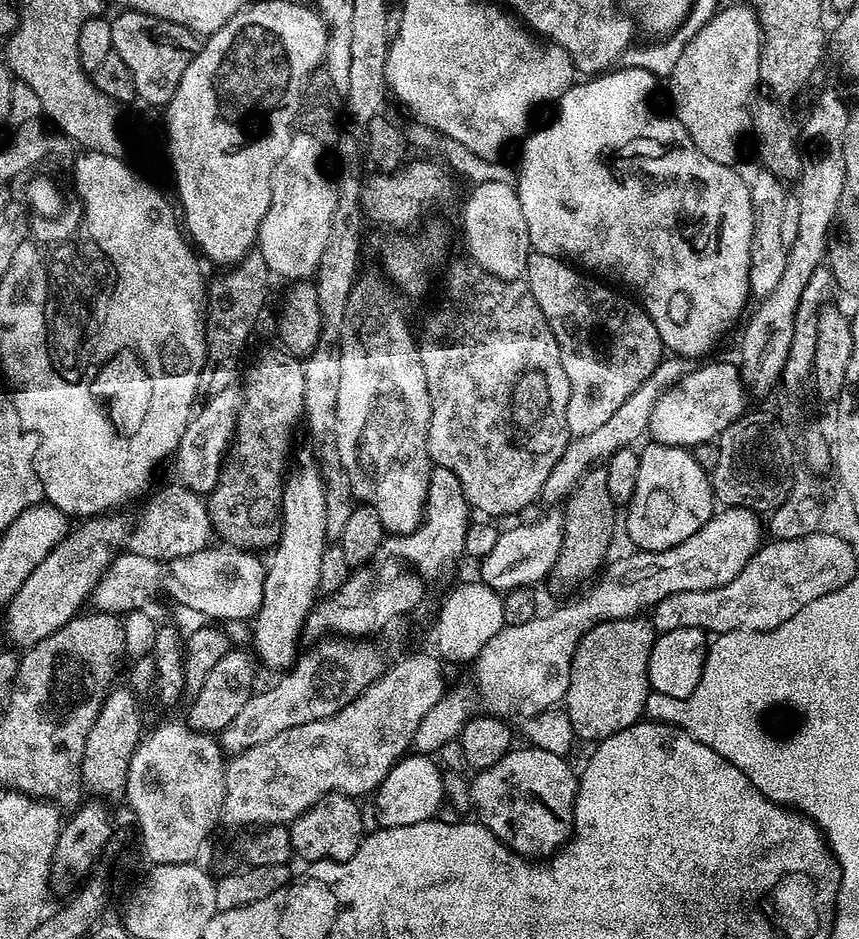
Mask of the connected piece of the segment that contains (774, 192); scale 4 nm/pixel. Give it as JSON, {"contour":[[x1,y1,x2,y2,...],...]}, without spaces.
{"contour":[[737,161,733,165,735,173,750,190,751,202,751,238,750,238,750,268,748,270,749,291,758,298,771,294,778,285,784,268,788,249,781,237,781,225,784,217,784,206,788,196,785,185,776,176,766,171,757,161]]}

